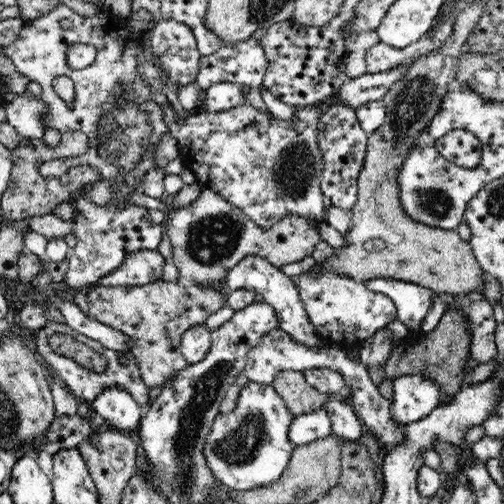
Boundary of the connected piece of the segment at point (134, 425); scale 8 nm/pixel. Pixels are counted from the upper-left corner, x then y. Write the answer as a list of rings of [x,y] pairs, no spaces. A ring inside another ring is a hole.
[[[119,386],[102,390],[96,400],[91,403],[95,418],[108,421],[120,432],[136,432],[145,409],[140,407],[134,397]]]

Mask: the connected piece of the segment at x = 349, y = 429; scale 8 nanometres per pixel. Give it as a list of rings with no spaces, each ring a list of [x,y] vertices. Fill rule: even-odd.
[[[332,395],[328,398],[324,408],[330,418],[332,434],[341,436],[346,441],[360,441],[362,426],[349,401],[345,402],[340,397]]]

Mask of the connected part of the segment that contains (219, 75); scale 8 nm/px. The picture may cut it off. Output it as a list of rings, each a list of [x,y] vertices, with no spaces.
[[[250,36],[242,42],[222,46],[214,54],[201,56],[195,82],[202,90],[221,82],[236,83],[244,89],[260,87],[267,68],[264,49],[259,40]]]

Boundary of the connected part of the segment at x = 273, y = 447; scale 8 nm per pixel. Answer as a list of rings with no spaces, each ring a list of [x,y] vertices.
[[[249,381],[239,392],[238,405],[232,412],[219,415],[212,422],[212,430],[204,444],[204,456],[212,474],[232,491],[249,491],[266,487],[276,482],[286,470],[294,450],[294,443],[288,439],[288,428],[295,420],[285,400],[273,385]]]

